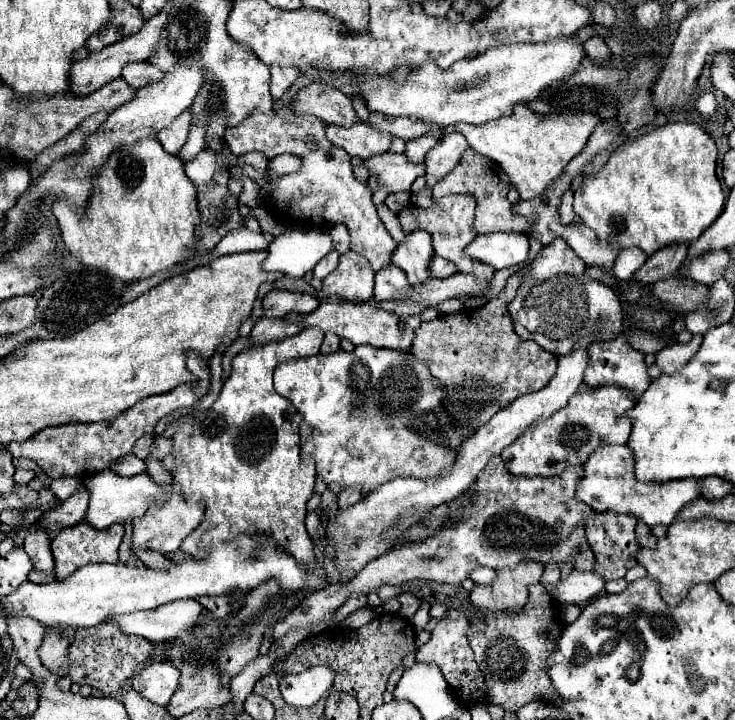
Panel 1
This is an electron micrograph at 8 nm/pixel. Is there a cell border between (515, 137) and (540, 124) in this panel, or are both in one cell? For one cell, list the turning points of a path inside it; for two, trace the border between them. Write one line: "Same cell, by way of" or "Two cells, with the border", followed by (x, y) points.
Same cell, by way of (534, 131)

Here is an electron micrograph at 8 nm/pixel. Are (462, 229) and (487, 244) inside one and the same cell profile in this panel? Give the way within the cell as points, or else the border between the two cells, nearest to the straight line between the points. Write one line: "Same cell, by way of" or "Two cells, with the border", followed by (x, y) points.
Two cells, with the border (478, 234), (474, 237), (472, 243), (468, 243), (464, 247), (464, 253), (473, 260), (491, 265), (495, 270)

